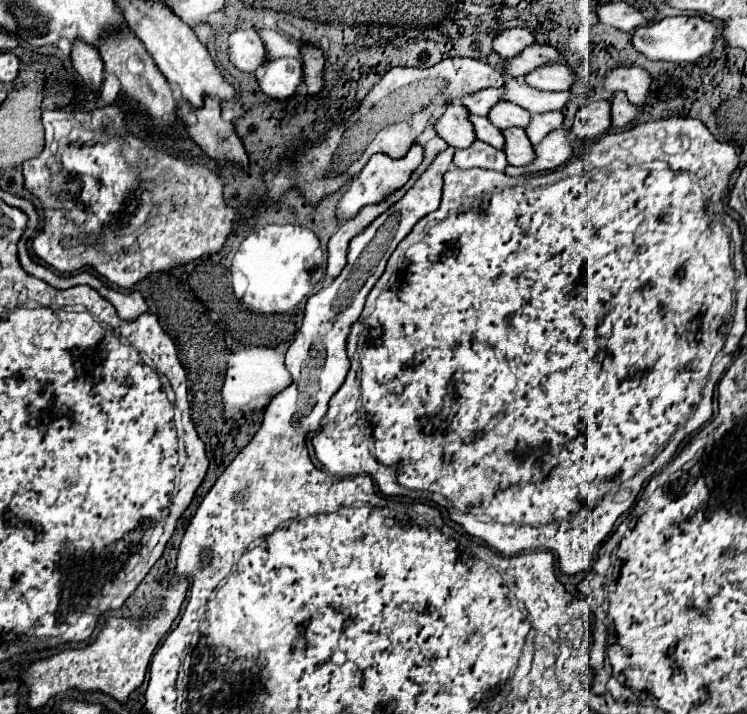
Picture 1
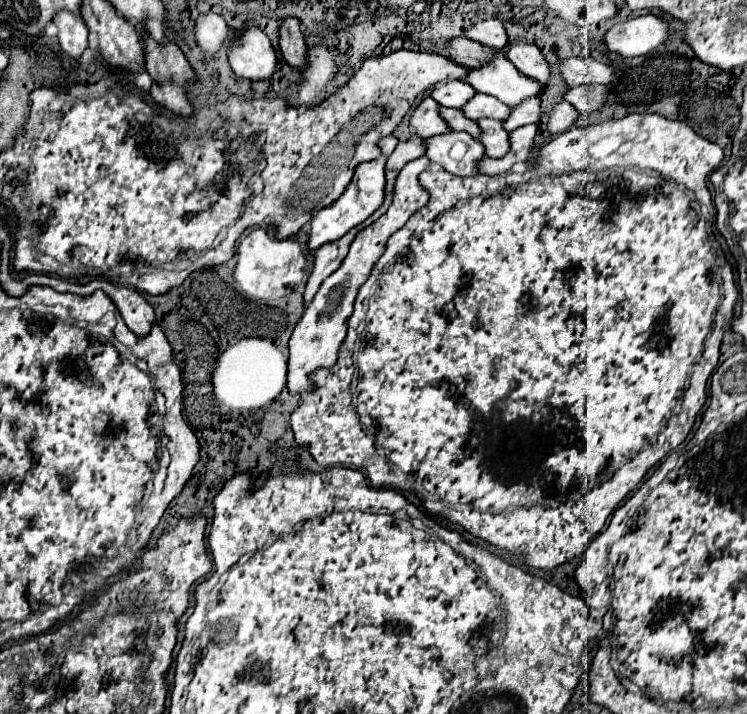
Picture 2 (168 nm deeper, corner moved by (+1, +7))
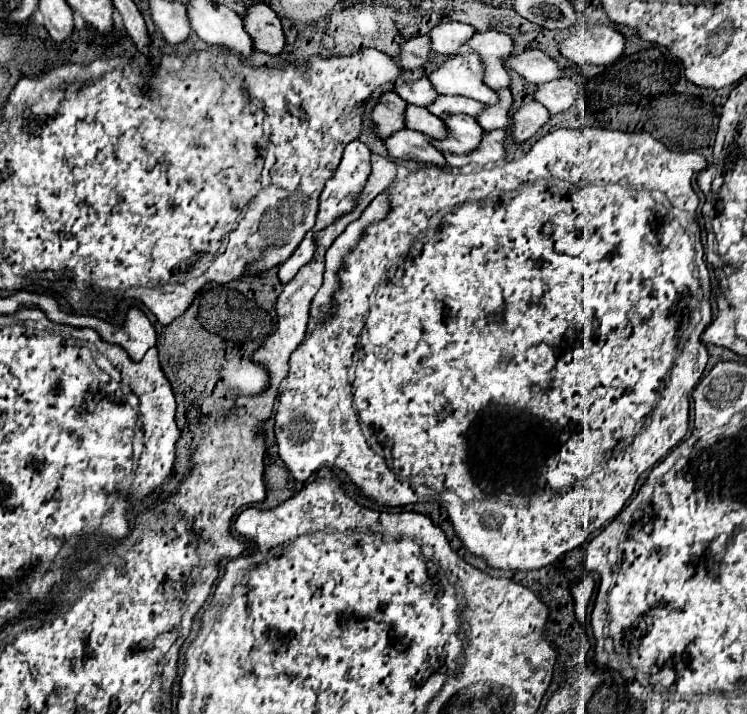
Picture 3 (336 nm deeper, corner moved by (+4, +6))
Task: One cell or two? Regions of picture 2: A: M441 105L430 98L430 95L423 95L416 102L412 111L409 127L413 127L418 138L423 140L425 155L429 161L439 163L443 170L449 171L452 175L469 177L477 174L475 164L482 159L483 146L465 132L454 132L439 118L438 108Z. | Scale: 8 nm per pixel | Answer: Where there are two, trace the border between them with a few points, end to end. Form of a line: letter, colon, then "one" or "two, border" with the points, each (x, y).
A: two, border (450, 131), (427, 136), (423, 140)

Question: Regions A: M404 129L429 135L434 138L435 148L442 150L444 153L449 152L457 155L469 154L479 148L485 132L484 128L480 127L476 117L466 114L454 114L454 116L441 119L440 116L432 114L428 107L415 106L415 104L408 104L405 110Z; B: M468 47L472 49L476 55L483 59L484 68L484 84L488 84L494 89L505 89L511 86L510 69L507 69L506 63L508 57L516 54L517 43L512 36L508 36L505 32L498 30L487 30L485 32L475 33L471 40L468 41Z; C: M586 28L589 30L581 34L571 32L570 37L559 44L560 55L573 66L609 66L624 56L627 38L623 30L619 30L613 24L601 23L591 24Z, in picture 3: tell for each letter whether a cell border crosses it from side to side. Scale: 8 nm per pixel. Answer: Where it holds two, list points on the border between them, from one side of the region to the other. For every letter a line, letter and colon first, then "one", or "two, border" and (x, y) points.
A: two, border (444, 119), (443, 122), (447, 135), (434, 139)
B: one
C: one

